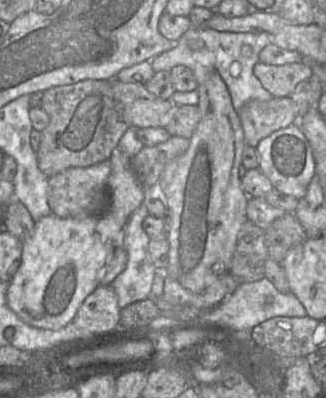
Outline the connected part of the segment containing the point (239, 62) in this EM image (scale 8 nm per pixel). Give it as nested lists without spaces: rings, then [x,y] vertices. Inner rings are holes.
[[[193,26],[181,36],[175,48],[147,61],[152,64],[155,73],[162,70],[171,71],[177,65],[184,65],[192,70],[198,85],[203,84],[208,75],[216,70],[225,82],[232,105],[238,112],[251,100],[267,101],[273,98],[273,95],[262,86],[253,72],[255,64],[259,62],[260,51],[269,43],[269,39],[264,34],[222,32],[202,26]],[[197,39],[203,40],[205,46],[201,50],[194,51],[190,49],[189,42]]]

